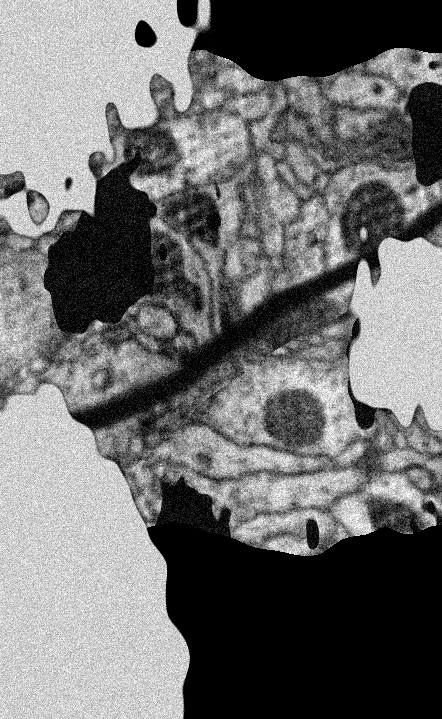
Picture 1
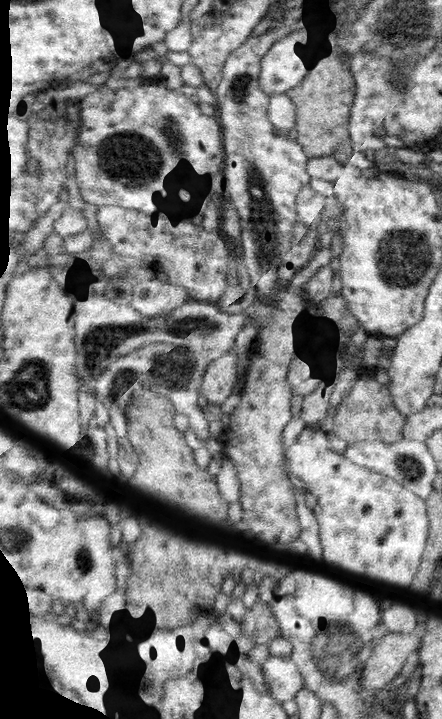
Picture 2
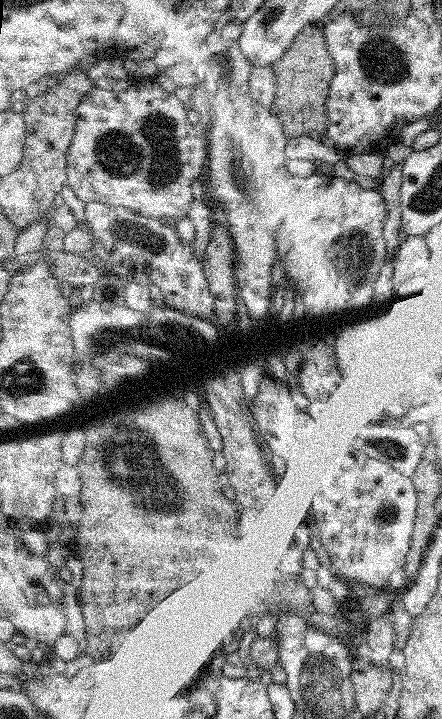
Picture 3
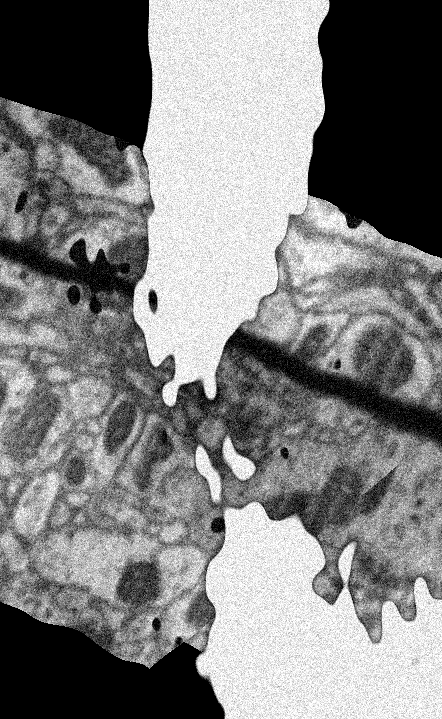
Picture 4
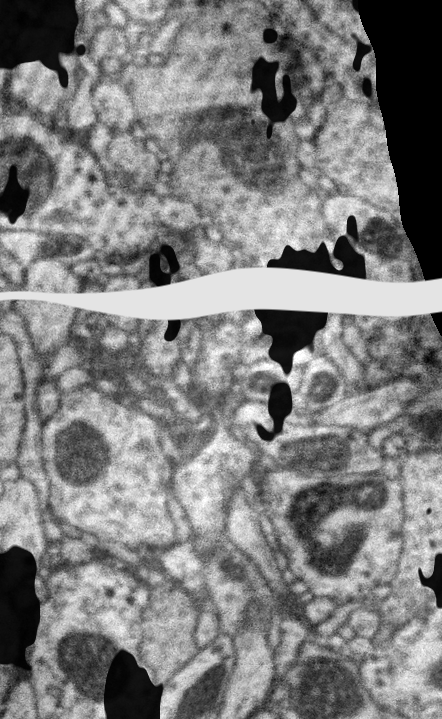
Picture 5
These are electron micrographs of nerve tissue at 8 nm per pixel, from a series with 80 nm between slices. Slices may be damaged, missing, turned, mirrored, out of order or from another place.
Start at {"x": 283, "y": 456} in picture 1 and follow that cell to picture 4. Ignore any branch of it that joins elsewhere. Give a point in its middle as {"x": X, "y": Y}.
{"x": 264, "y": 316}

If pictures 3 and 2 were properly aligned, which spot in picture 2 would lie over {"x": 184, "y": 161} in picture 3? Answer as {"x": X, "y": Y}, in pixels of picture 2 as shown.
{"x": 198, "y": 161}

